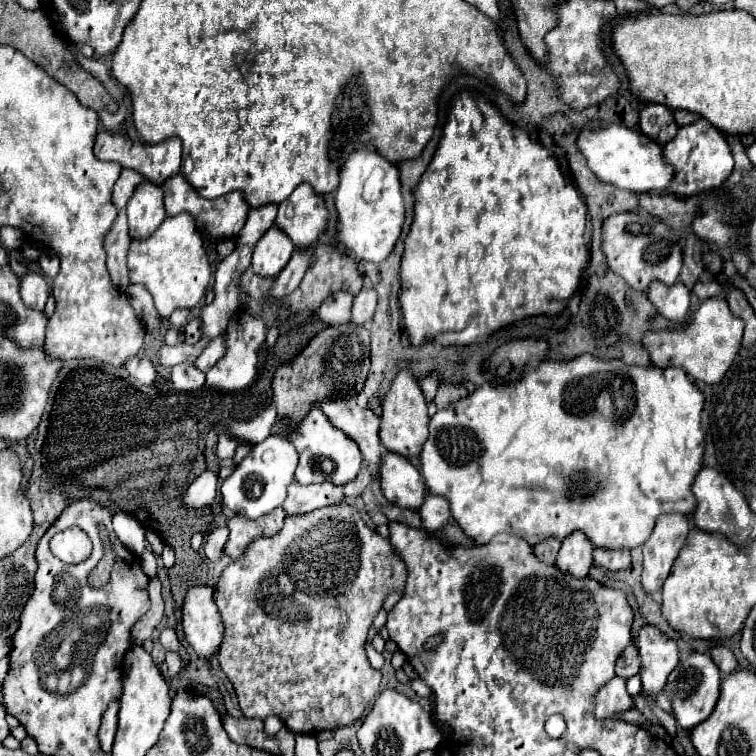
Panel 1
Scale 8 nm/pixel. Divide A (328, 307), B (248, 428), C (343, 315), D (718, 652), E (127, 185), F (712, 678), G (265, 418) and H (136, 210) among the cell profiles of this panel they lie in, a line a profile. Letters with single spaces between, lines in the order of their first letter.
A C
B G
D
E
F
H

